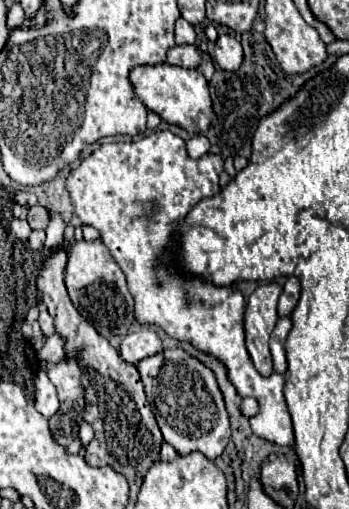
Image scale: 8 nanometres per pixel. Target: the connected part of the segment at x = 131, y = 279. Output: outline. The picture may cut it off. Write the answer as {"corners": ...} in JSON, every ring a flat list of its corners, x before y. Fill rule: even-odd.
{"corners":[[160,130,152,132,150,136,134,142,110,142,100,144,88,158,80,162,78,168,74,168,66,178,66,190,70,194,70,200,74,204,74,210,82,224,90,224,100,232,102,242,108,246,112,258,118,262,118,266,124,270,128,288,136,300,136,320,142,324,158,324,166,330,168,336,190,342,202,352,208,352,216,356,218,360,224,360,228,368,228,378,236,386,240,396,254,396,260,404,258,416,250,418,250,426,256,432,256,436,274,442,278,446,294,446,294,430,292,420,286,408,286,400,282,394,284,388,284,376,274,372,272,376,264,378,256,372,246,346,244,346,244,298,238,292,236,286,230,288,208,288,208,284,192,284,192,280,164,280,164,284,156,284,160,276,152,272,152,256,156,256,156,248,160,244,168,244,172,240,172,232,178,228,180,220,204,198,214,196,220,192,218,188,218,174,224,170,224,162,216,154,204,154,198,160,192,160,186,154,186,144,180,136]]}

